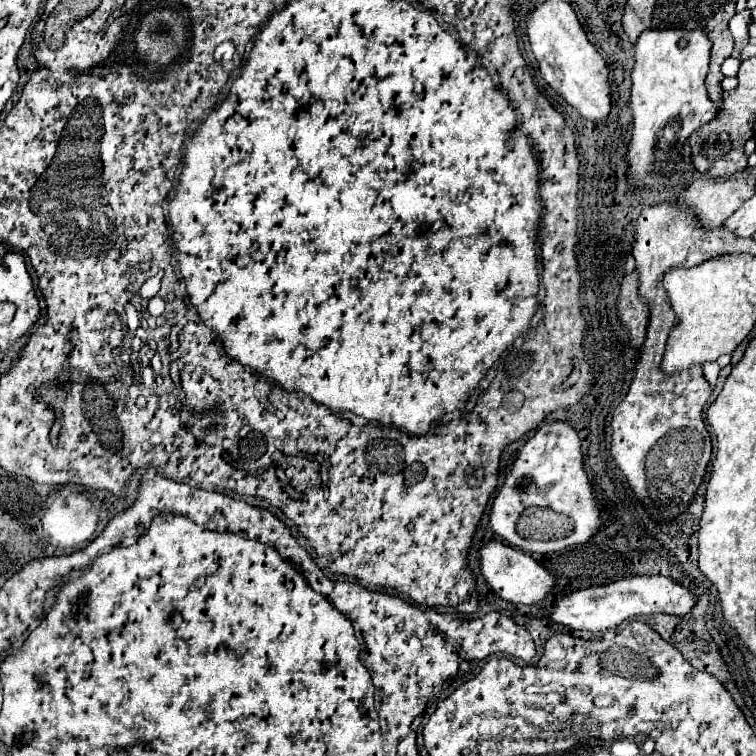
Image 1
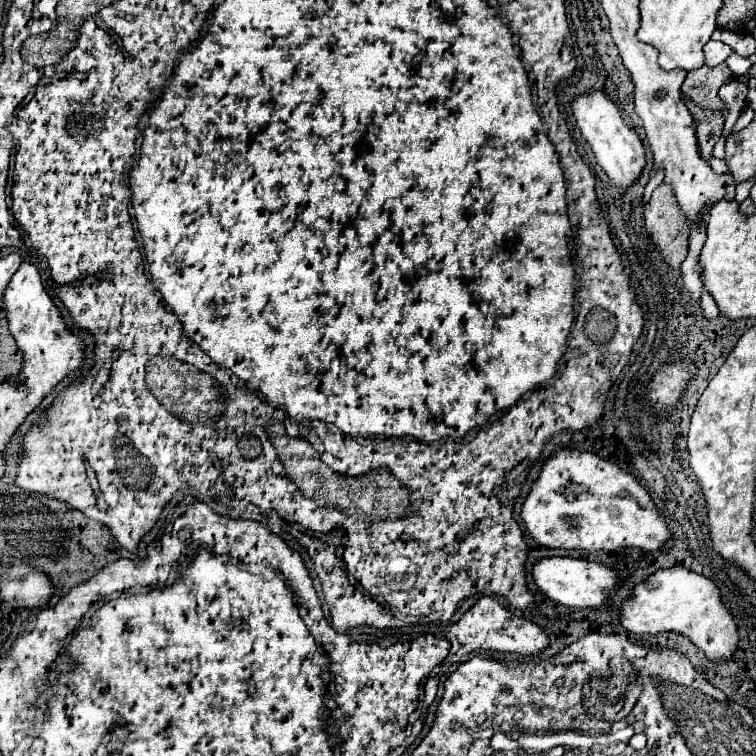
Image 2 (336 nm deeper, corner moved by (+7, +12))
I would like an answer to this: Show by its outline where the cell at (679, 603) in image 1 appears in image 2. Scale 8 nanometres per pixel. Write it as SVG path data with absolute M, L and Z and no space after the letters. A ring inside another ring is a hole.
M683 566L661 568L645 582L633 586L629 598L625 598L619 606L619 624L627 632L635 634L657 634L667 630L679 632L689 636L691 642L711 660L731 658L737 646L737 626L727 608L721 604L719 588L709 578Z

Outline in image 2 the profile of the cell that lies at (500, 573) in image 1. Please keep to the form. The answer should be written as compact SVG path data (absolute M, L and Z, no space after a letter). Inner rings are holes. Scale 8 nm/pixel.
M551 556L551 558L541 558L533 564L531 570L535 586L555 604L563 606L573 606L573 608L599 608L603 606L607 598L607 590L613 588L619 582L617 572L595 564L587 560L577 560L577 558L565 558L565 556Z

